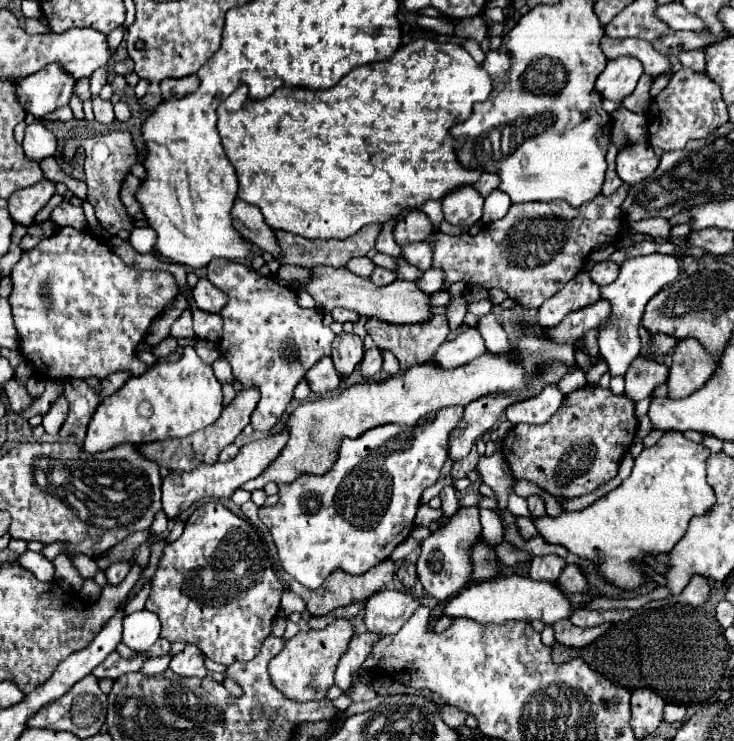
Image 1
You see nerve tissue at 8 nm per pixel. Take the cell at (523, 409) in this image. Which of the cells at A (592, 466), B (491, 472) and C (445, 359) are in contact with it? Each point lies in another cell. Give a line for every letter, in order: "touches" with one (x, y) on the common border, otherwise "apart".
A: touches (542, 423)
B: apart
C: apart

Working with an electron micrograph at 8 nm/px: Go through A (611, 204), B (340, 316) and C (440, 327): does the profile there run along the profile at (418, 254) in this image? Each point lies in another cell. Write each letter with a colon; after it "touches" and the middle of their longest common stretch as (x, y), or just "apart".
A: touches (432, 254)
B: apart
C: apart

